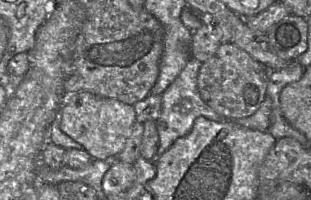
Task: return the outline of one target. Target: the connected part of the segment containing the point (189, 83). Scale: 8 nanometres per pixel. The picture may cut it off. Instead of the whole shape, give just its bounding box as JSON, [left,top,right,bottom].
[155,57,226,156]

